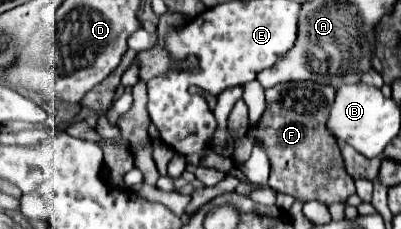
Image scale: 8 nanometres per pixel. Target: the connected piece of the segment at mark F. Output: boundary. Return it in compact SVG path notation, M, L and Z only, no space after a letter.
M289 81L265 89L267 107L245 139L235 141L235 161L249 159L253 143L261 143L271 161L269 185L275 191L287 193L303 203L319 201L331 205L347 201L347 197L355 193L355 185L345 171L337 141L325 131L325 119L329 117L333 95L335 89L331 85L313 81Z

